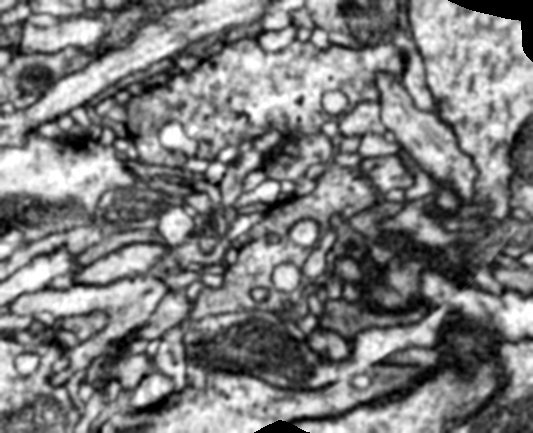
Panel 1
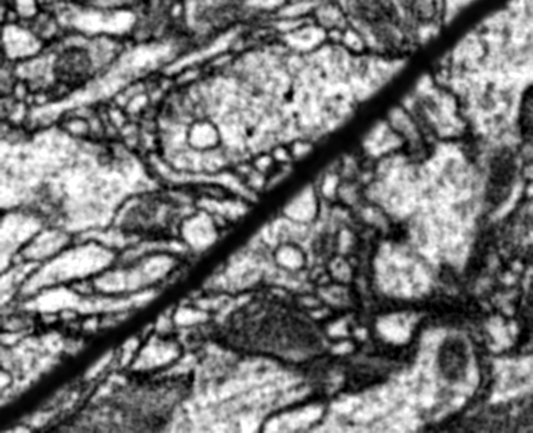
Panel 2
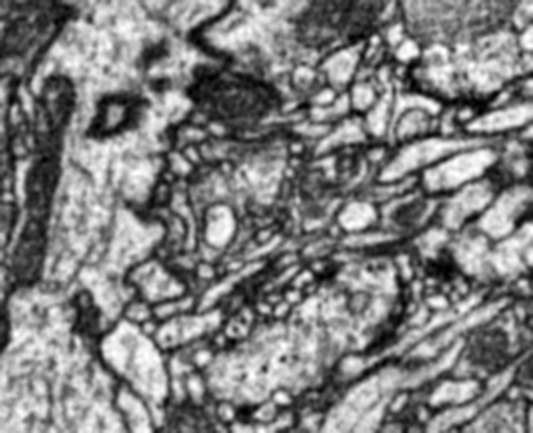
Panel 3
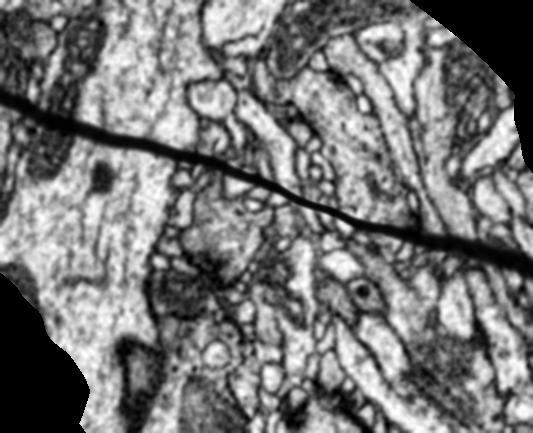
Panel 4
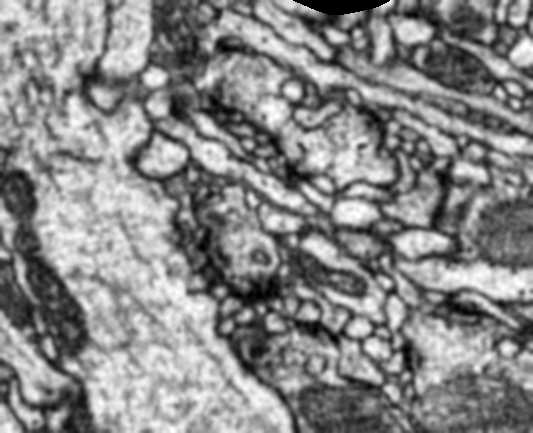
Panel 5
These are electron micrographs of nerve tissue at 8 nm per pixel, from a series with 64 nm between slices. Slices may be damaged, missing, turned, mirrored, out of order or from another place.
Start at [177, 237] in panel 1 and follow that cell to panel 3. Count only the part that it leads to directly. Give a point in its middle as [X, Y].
[357, 215]

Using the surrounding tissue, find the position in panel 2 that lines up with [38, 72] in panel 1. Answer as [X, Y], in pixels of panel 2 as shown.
[72, 60]

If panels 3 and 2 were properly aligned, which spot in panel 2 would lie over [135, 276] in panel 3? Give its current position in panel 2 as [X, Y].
[390, 147]

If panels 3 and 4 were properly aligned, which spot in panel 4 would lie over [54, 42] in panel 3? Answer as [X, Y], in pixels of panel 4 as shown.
[13, 203]

